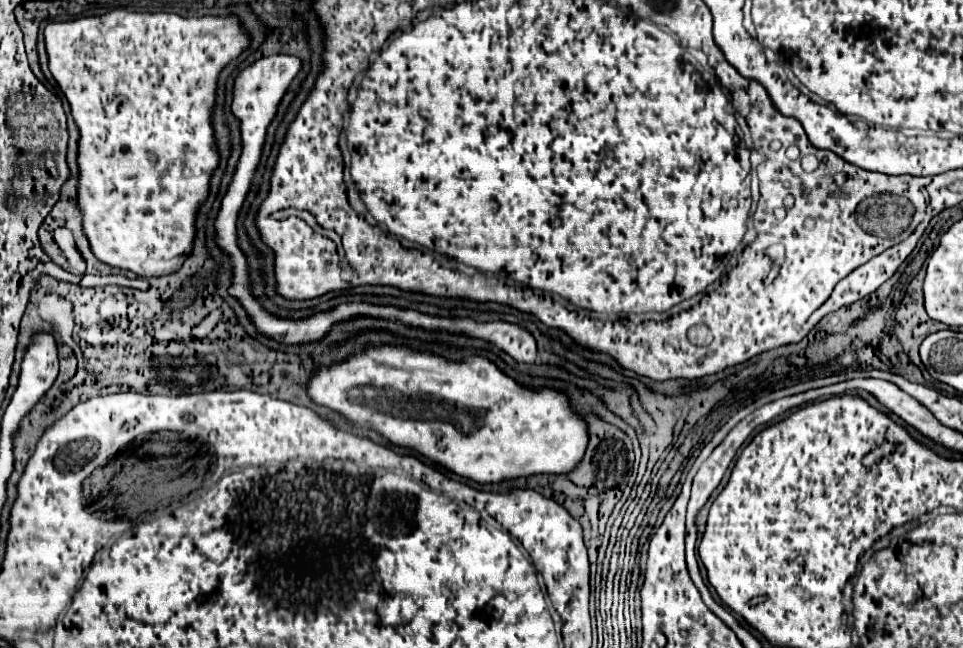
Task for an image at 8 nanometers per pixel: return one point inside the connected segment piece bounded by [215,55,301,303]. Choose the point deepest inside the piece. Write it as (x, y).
(257, 90)

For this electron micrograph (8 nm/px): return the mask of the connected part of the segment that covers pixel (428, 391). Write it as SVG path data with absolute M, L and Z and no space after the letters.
M371 347L365 349L361 355L355 355L351 359L347 359L345 363L333 365L333 367L323 367L319 369L307 385L307 393L311 395L311 399L319 405L325 405L337 413L341 413L343 417L351 419L355 425L365 425L365 427L373 427L375 431L379 431L381 435L385 435L389 441L403 445L403 447L411 447L417 449L419 453L423 453L425 457L441 463L443 467L451 469L453 473L461 475L461 477L469 477L477 483L497 483L497 481L505 481L511 477L529 477L529 475L539 475L539 473L569 473L571 469L575 469L575 465L583 459L585 447L587 447L587 425L585 421L581 421L581 417L571 409L569 401L565 395L555 393L551 389L545 391L531 391L531 389L523 389L519 387L515 381L511 381L507 375L505 379L501 379L501 371L489 363L485 357L473 355L463 363L451 363L443 357L435 357L431 353L419 353L419 351L409 351L405 347Z

